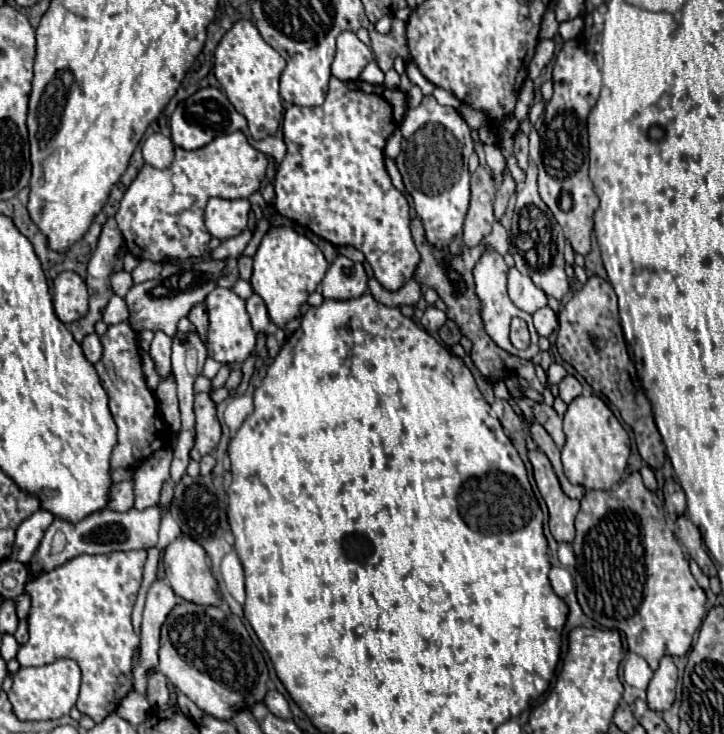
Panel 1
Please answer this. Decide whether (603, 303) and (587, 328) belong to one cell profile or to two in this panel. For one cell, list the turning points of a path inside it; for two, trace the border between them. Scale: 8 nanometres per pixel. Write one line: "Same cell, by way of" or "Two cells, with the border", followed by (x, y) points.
Same cell, by way of (592, 316)

